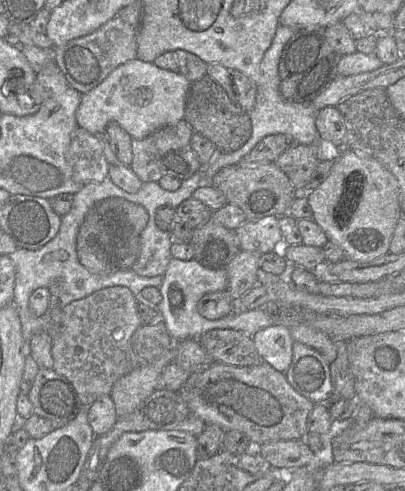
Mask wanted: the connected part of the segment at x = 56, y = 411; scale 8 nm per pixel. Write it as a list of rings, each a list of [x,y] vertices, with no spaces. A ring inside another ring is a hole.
[[[41,368],[38,371],[28,392],[28,398],[33,405],[33,414],[50,420],[54,428],[70,423],[77,417],[83,407],[73,385],[67,378],[59,375],[53,369]]]

